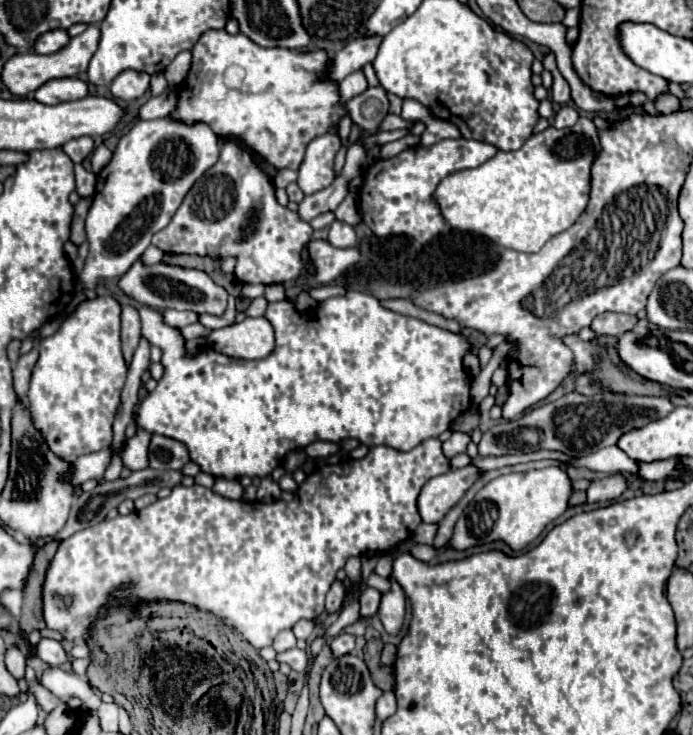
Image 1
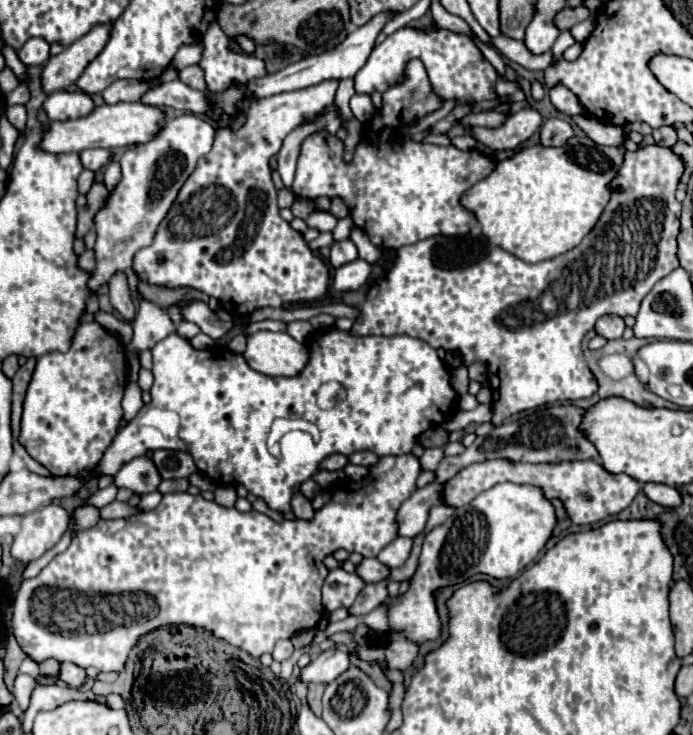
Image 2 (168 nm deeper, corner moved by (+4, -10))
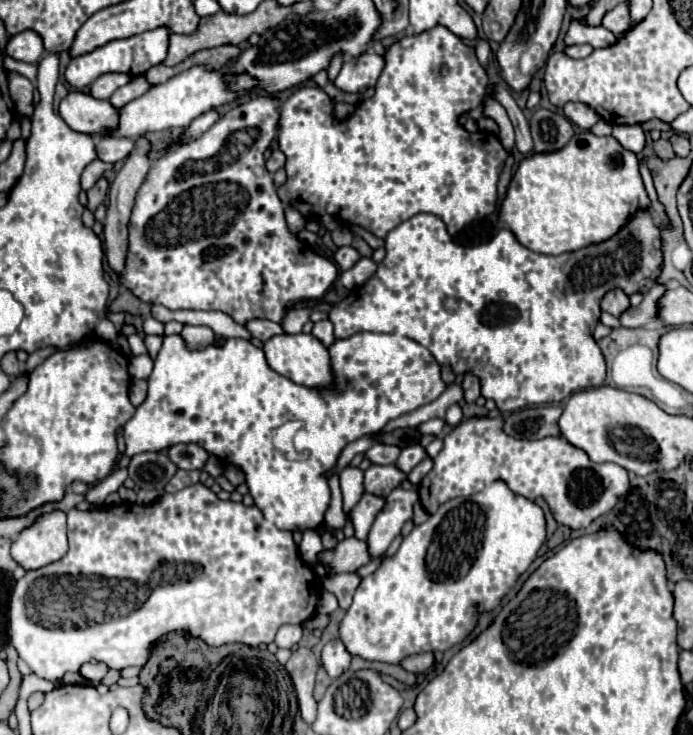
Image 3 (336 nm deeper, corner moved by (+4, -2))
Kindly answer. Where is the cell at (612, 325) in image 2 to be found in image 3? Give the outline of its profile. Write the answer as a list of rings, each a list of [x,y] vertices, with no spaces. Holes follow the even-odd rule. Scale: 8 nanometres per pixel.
[[[612,290],[608,292],[604,298],[602,298],[602,310],[612,314],[612,316],[620,316],[624,310],[630,308],[630,302],[628,302],[628,296],[622,292],[622,290]]]

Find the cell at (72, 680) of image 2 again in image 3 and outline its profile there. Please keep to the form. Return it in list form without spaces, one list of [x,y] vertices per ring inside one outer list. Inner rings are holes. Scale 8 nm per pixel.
[[[86,662],[86,664],[82,664],[80,666],[80,674],[86,678],[86,680],[102,680],[104,678],[104,674],[106,674],[106,670],[108,670],[108,666],[104,666],[104,664],[92,664],[92,662]]]

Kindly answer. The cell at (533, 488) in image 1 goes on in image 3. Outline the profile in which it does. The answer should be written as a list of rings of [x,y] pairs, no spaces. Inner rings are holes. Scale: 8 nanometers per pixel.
[[[504,480],[478,494],[448,500],[424,524],[414,526],[394,558],[384,558],[382,566],[362,580],[340,624],[340,638],[350,654],[390,664],[418,652],[444,652],[468,636],[478,610],[500,604],[544,540],[542,508],[514,494]]]

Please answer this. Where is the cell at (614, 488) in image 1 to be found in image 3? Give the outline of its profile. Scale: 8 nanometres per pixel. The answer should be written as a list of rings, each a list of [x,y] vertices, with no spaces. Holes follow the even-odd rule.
[[[470,418],[466,422],[460,422],[454,426],[454,430],[444,438],[444,448],[434,458],[434,468],[424,476],[420,484],[420,502],[422,506],[434,514],[444,502],[458,498],[458,496],[470,496],[484,488],[484,484],[494,480],[506,480],[508,486],[526,498],[542,496],[556,518],[558,524],[564,524],[568,528],[586,528],[592,520],[606,514],[616,506],[616,502],[628,494],[630,478],[628,472],[622,466],[616,464],[596,464],[584,454],[584,450],[572,446],[570,442],[564,442],[560,438],[544,438],[544,440],[516,440],[512,436],[506,436],[502,432],[502,418]]]

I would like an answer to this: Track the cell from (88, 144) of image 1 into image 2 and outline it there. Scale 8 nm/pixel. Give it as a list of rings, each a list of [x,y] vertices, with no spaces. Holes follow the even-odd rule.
[[[96,148],[96,150],[82,150],[80,152],[80,158],[82,158],[82,164],[84,168],[88,170],[100,170],[102,166],[108,164],[108,160],[112,158],[112,152],[110,150],[104,150],[104,148]]]

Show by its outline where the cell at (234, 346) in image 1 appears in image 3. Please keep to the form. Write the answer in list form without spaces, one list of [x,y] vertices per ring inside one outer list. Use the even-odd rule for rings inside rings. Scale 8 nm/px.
[[[300,332],[300,334],[276,334],[276,336],[268,338],[268,342],[264,342],[262,350],[266,354],[268,366],[272,370],[276,370],[278,374],[294,380],[296,384],[310,386],[310,388],[324,388],[332,382],[328,350],[312,334],[304,334],[304,332]]]

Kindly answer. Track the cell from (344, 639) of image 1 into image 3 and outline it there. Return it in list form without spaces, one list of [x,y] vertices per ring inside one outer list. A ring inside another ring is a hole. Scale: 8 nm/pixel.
[[[340,640],[328,642],[322,648],[320,660],[330,678],[338,678],[344,670],[350,668],[350,654],[348,654],[348,650],[344,650],[344,642],[340,642]]]

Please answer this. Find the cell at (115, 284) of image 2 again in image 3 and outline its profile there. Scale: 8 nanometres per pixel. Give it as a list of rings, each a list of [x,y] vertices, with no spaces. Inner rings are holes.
[[[138,138],[132,154],[124,162],[124,166],[118,170],[118,174],[108,190],[108,206],[106,206],[106,222],[104,222],[104,252],[106,252],[106,260],[110,264],[110,268],[118,276],[120,276],[120,270],[124,270],[124,254],[128,252],[128,222],[130,222],[132,206],[134,206],[136,194],[150,170],[148,152],[150,152],[150,144],[142,138]]]

